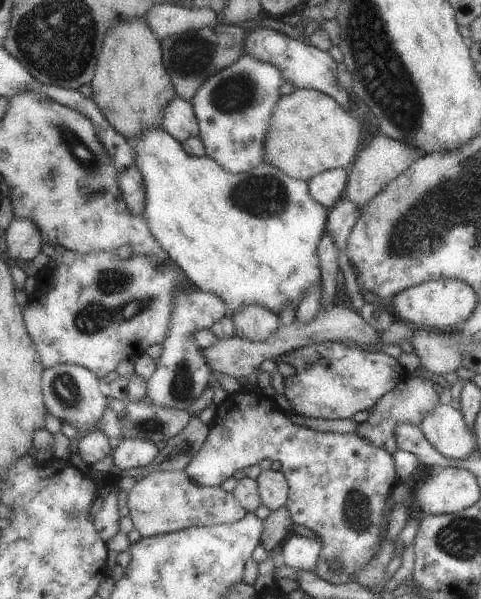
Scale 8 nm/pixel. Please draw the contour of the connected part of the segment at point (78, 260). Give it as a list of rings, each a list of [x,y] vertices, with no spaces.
[[[65,249],[62,254],[49,256],[35,279],[35,290],[28,297],[27,306],[21,309],[21,316],[40,366],[45,369],[60,363],[73,364],[93,372],[97,379],[115,371],[126,354],[135,358],[151,345],[163,342],[169,328],[173,294],[177,290],[197,290],[172,261],[153,264],[147,256],[139,254],[121,260],[115,250],[79,253]]]

